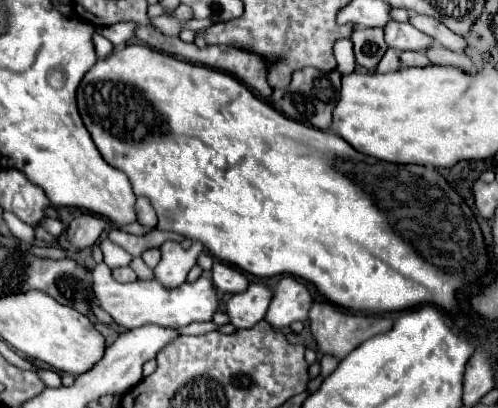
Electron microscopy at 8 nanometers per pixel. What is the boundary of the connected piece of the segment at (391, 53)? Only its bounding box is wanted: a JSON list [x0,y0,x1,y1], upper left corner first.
[377,49,401,73]

